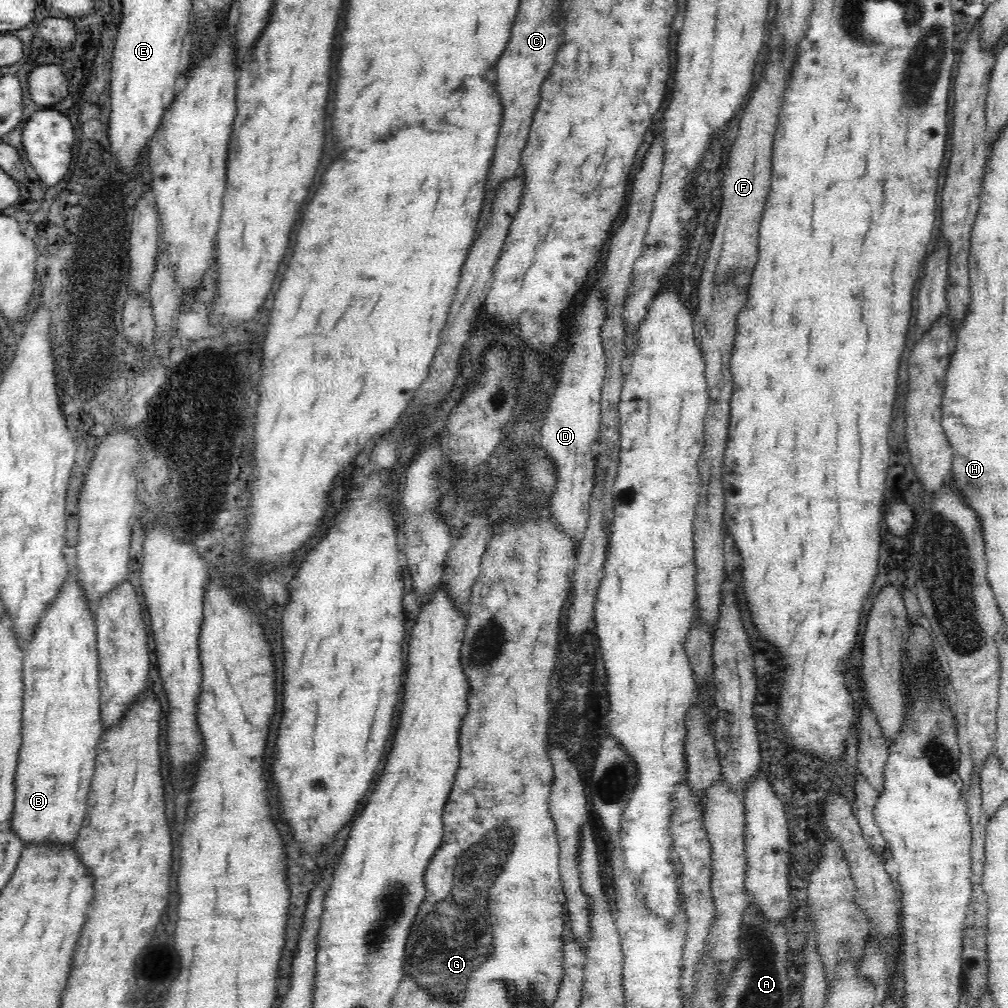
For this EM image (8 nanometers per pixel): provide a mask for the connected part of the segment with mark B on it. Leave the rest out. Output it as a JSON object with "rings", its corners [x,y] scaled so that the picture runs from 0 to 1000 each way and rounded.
{"rings":[[[71,567],[66,571],[65,578],[63,579],[60,591],[54,595],[54,599],[50,603],[46,603],[44,613],[40,615],[39,623],[36,625],[34,633],[28,637],[26,645],[24,645],[23,653],[23,706],[21,711],[21,740],[19,750],[17,751],[17,763],[15,768],[16,784],[15,784],[15,800],[11,810],[10,820],[13,827],[16,827],[17,833],[23,841],[28,839],[61,839],[61,841],[73,841],[78,831],[78,823],[81,819],[83,811],[86,806],[87,787],[90,783],[90,776],[94,765],[94,750],[96,749],[95,740],[99,737],[99,732],[103,729],[100,724],[100,697],[99,697],[99,683],[98,683],[98,655],[96,649],[96,635],[93,607],[86,605],[86,597],[75,579],[75,575],[71,575]]]}

